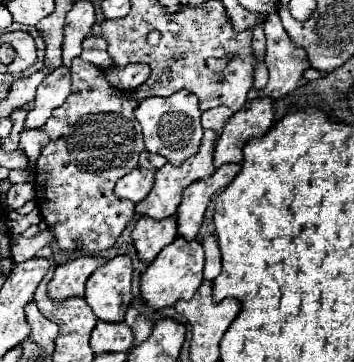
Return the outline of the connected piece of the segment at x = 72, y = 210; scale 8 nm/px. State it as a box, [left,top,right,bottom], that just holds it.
[36,57,144,253]

